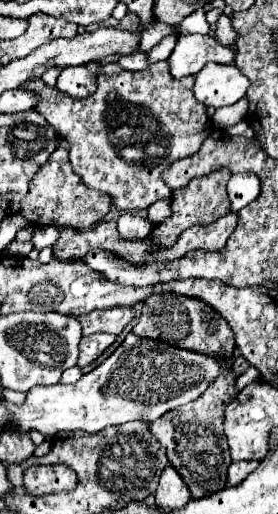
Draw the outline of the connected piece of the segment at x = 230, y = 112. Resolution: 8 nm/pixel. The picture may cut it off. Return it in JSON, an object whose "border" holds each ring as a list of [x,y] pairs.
{"border":[[[244,97],[242,101],[234,103],[234,105],[220,107],[214,113],[212,121],[220,127],[228,127],[228,125],[236,125],[236,121],[242,121],[244,115],[248,111],[248,99]]]}

